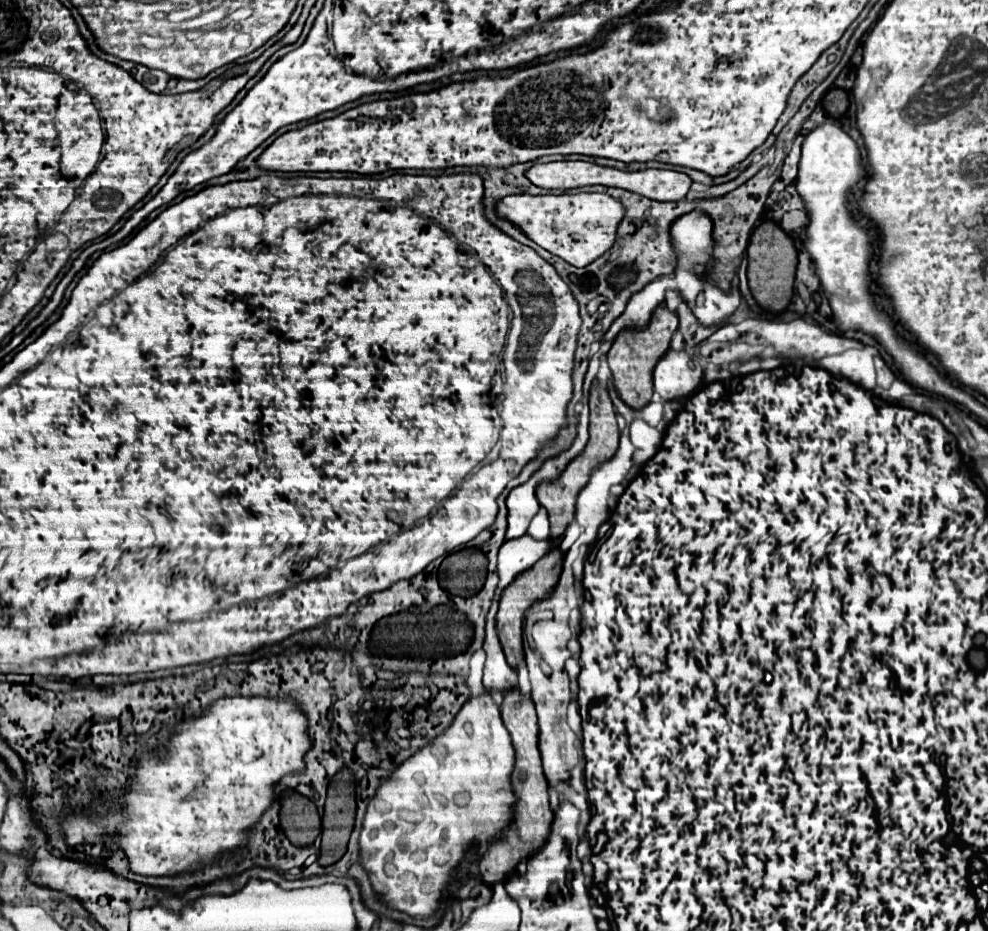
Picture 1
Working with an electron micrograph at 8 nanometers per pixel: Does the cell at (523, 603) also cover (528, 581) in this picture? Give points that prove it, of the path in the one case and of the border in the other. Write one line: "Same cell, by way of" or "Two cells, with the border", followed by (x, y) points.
Same cell, by way of (528, 592)

